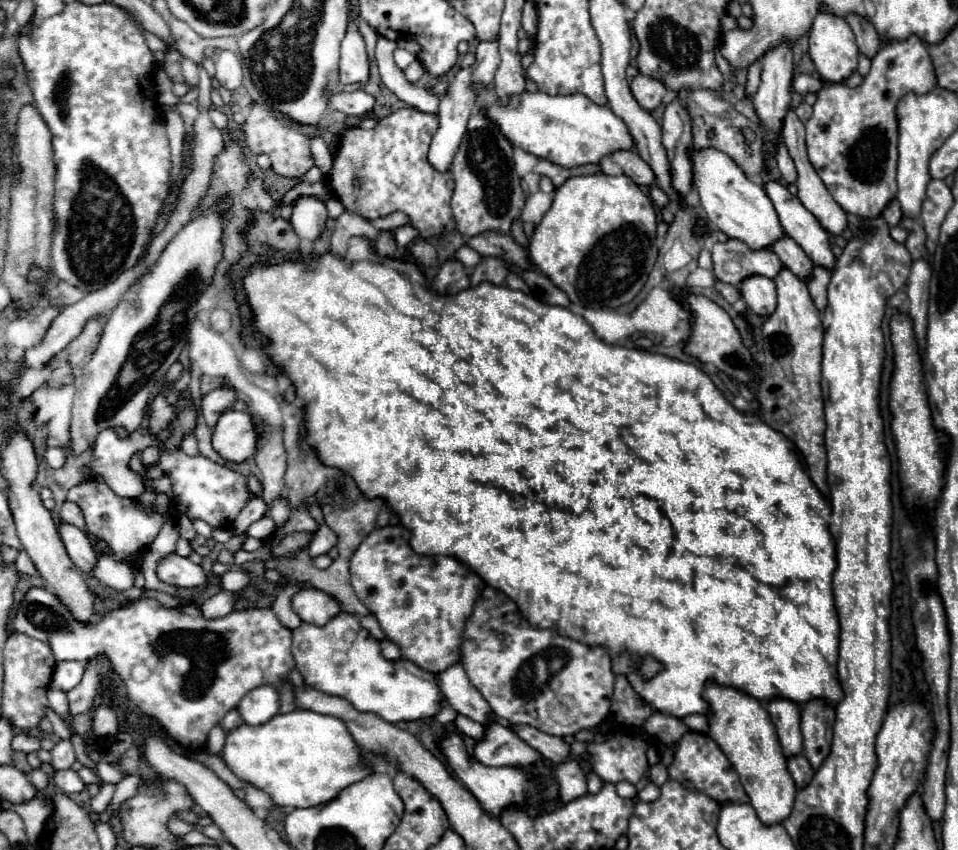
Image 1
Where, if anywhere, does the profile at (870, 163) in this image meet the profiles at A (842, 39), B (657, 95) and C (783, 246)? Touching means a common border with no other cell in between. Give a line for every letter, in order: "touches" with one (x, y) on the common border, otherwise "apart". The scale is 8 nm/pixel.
A: touches (834, 83)
B: apart
C: apart

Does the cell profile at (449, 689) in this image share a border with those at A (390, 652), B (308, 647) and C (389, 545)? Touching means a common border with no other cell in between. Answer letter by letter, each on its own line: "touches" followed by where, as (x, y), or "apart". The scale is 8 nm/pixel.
A: apart
B: touches (439, 686)
C: touches (448, 667)

